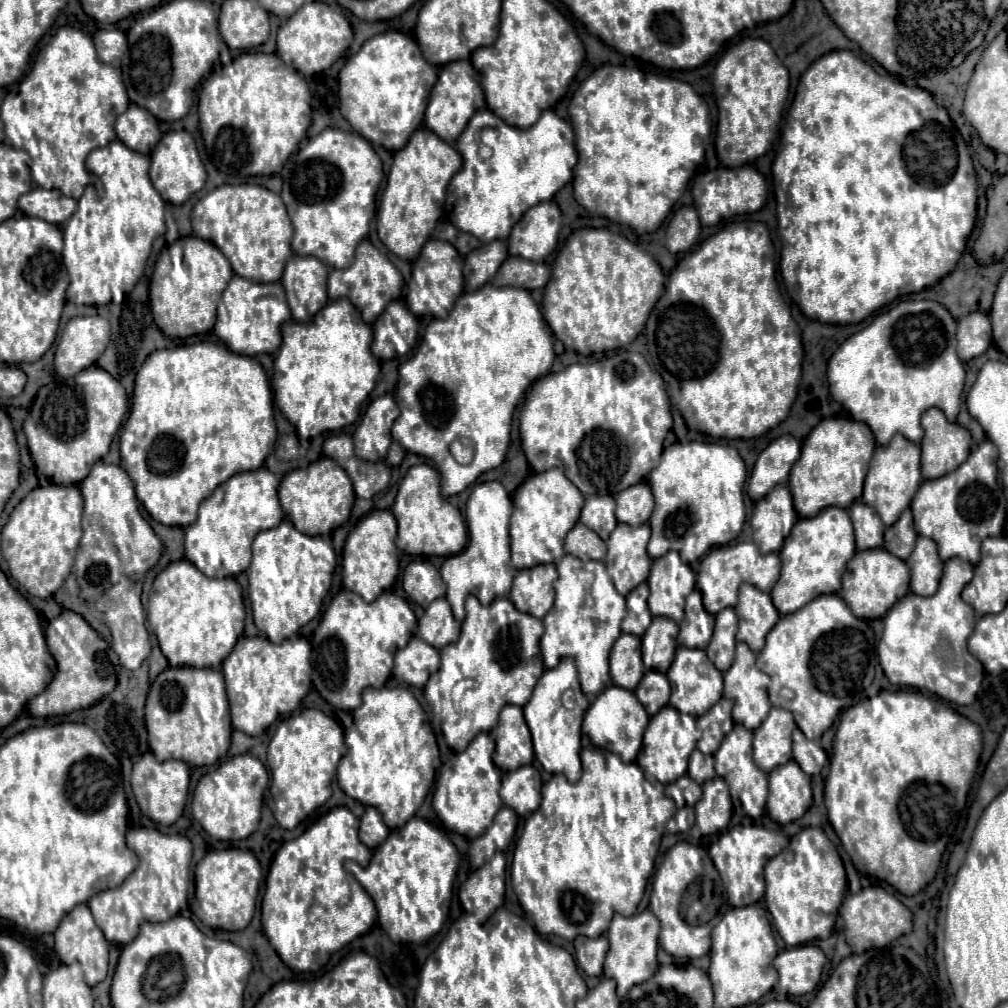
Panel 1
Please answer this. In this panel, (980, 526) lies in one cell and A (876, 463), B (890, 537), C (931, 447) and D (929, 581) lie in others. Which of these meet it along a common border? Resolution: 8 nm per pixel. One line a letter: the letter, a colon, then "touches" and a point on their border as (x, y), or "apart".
A: touches (915, 493)
B: touches (913, 522)
C: touches (950, 470)
D: touches (936, 545)

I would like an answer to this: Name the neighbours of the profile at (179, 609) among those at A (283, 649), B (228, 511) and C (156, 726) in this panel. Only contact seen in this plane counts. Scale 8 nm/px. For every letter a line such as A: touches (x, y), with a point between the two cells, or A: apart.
A: touches (230, 652)
B: touches (206, 574)
C: touches (195, 666)

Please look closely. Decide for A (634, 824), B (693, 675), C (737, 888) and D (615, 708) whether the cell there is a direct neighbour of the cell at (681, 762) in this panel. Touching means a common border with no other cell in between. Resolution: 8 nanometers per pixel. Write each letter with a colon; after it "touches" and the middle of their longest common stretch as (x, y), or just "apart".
A: touches (647, 777)
B: touches (682, 712)
C: apart
D: touches (642, 738)

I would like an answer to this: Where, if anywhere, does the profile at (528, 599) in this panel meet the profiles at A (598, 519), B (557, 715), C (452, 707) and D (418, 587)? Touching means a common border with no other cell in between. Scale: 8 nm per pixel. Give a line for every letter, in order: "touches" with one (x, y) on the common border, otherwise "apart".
A: apart
B: apart
C: touches (522, 610)
D: apart

